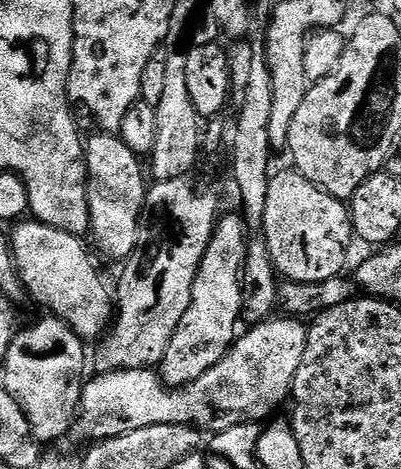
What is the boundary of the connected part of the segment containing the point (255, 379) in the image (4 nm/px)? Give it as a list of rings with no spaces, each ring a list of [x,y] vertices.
[[[270,319],[254,324],[250,333],[242,332],[233,342],[229,354],[219,359],[219,363],[215,363],[215,367],[211,367],[207,375],[199,375],[195,383],[170,388],[162,381],[160,372],[153,369],[118,369],[114,373],[90,376],[81,390],[75,437],[85,441],[84,443],[106,441],[112,437],[127,435],[127,431],[139,431],[139,427],[155,427],[159,423],[191,425],[194,429],[200,429],[202,434],[212,435],[227,431],[227,427],[239,427],[243,423],[268,422],[274,416],[272,413],[284,401],[286,404],[290,400],[295,373],[299,371],[299,363],[303,363],[303,355],[307,351],[306,326],[297,319],[277,320]]]

